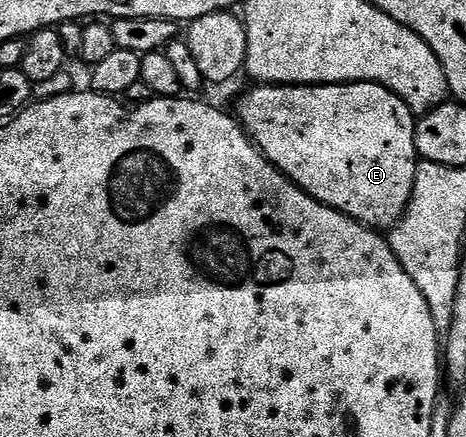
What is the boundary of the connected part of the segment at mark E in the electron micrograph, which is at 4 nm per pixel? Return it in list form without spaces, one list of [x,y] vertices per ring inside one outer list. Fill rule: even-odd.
[[[350,81],[347,85],[262,85],[257,84],[240,101],[238,120],[244,126],[244,132],[252,138],[254,144],[260,149],[260,154],[270,163],[278,167],[302,191],[306,191],[314,199],[318,199],[326,207],[336,209],[361,221],[369,229],[377,231],[391,230],[404,213],[404,208],[410,203],[416,179],[416,166],[418,154],[416,152],[416,122],[412,117],[413,106],[407,105],[397,93],[391,93],[385,85],[376,85],[373,81]]]

